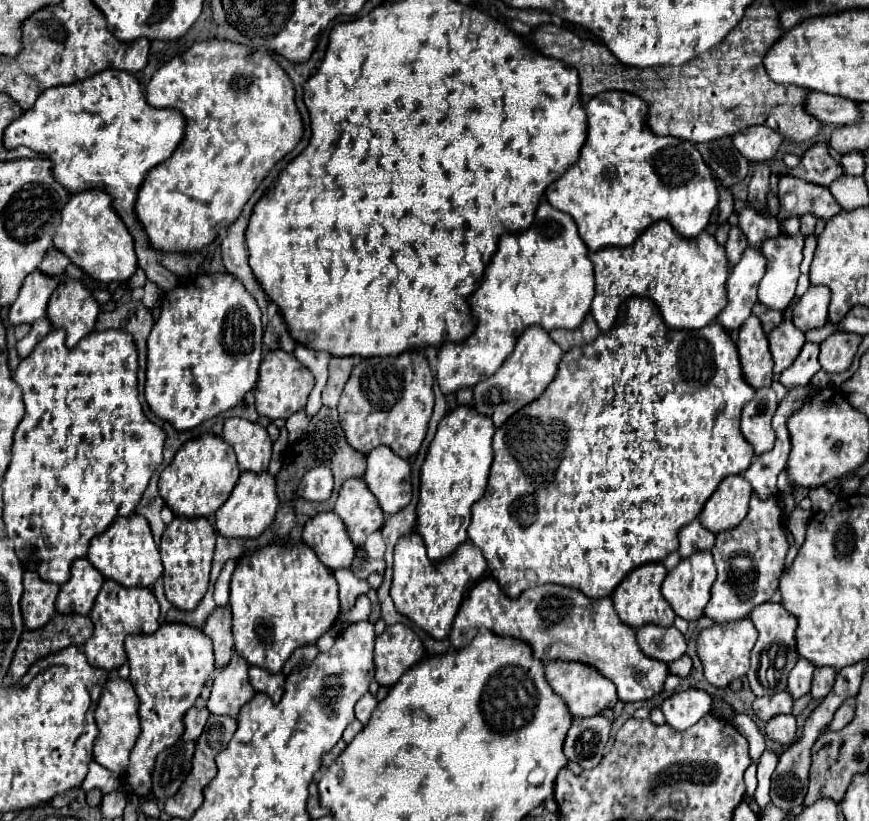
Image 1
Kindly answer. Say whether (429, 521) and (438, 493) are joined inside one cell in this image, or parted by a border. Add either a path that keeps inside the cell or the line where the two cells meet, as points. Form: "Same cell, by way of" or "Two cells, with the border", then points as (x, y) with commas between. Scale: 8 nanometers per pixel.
Same cell, by way of (438, 508)

